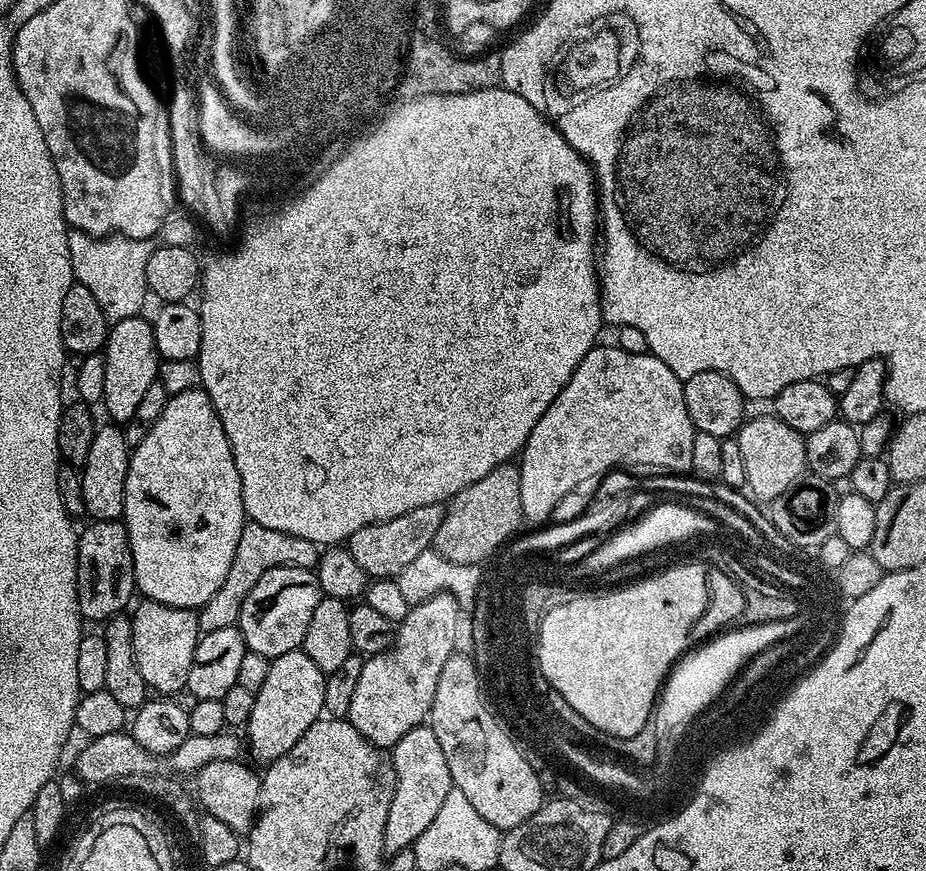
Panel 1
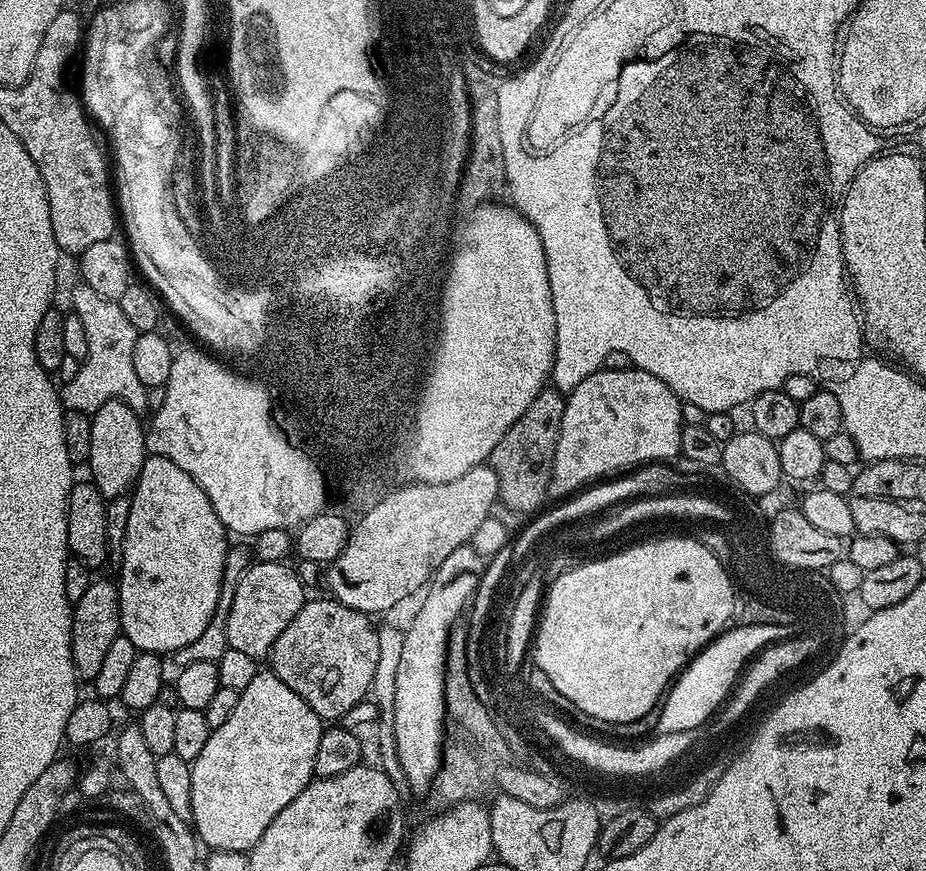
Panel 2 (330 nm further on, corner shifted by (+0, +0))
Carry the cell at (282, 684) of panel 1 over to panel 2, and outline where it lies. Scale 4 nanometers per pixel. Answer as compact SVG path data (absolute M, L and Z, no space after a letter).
M271 670L257 671L250 686L246 686L246 690L240 692L238 706L234 706L230 718L226 718L226 723L223 726L213 728L210 738L206 738L206 746L203 748L202 754L198 754L198 758L191 761L190 806L192 807L192 819L190 824L199 843L205 849L213 852L243 852L245 854L251 852L252 847L258 842L258 838L262 838L262 834L266 834L266 826L270 826L270 822L274 822L276 815L282 810L286 810L286 806L290 806L290 802L294 802L294 798L298 798L298 794L302 794L302 790L314 779L314 754L318 754L318 742L322 738L324 729L325 725L320 716L314 714L314 710L310 710L308 703L302 698L298 698L298 694L294 694L294 690L290 690L290 686L286 686L286 682L282 682L282 678L275 676Z

